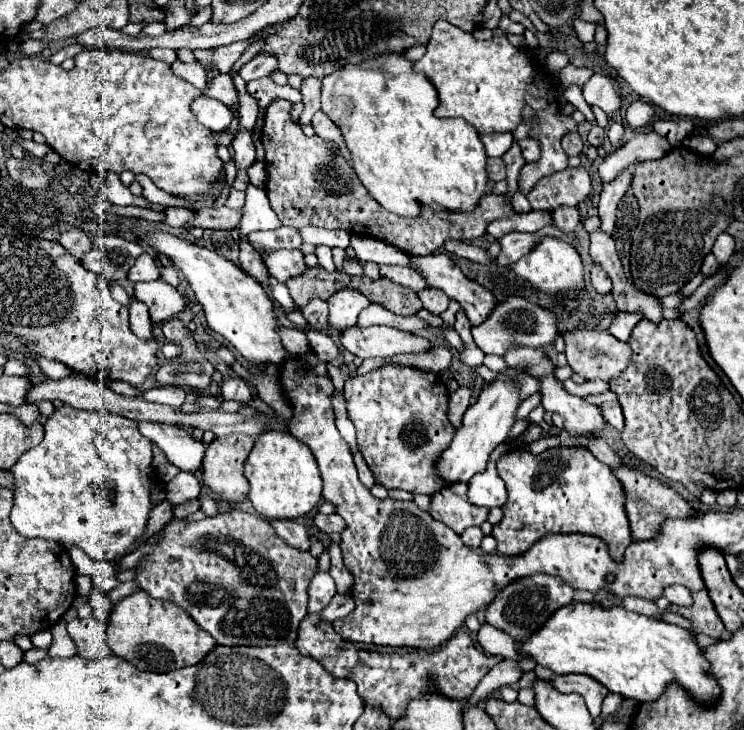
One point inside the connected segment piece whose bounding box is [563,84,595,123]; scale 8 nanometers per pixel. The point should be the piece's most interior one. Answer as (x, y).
(573, 94)

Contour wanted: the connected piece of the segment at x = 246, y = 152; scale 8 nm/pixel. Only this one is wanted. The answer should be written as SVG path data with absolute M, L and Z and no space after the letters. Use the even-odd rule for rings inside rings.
M236 132L236 138L232 142L234 148L234 162L236 162L236 180L234 180L234 188L236 190L246 190L248 186L248 168L256 162L256 150L250 138L250 132Z

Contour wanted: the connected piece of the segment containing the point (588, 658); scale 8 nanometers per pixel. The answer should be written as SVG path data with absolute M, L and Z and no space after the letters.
M580 602L562 606L520 648L554 674L592 676L608 692L636 702L658 700L668 684L682 684L692 700L702 706L712 706L720 698L720 686L710 672L710 662L688 630L628 612L620 606L612 610L600 608L600 604Z

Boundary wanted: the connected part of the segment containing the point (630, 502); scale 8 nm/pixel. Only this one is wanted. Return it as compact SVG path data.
M626 464L620 468L612 470L614 476L622 482L624 494L626 494L626 516L630 520L630 534L634 540L650 540L650 536L658 536L658 528L662 528L662 524L668 518L682 518L686 520L686 516L694 516L694 508L688 500L684 500L678 492L674 492L668 484L650 478L646 474L642 474L640 470L628 468Z

